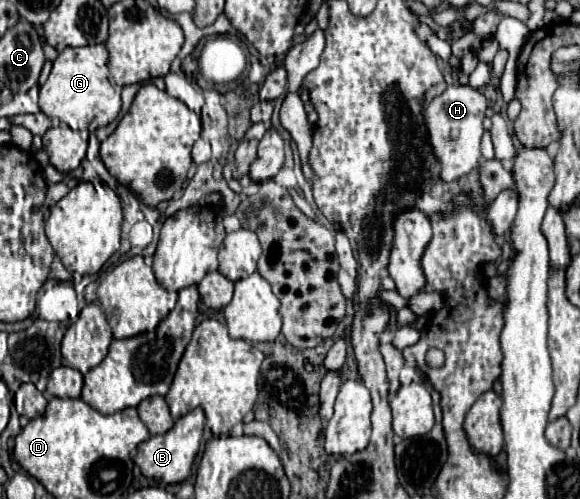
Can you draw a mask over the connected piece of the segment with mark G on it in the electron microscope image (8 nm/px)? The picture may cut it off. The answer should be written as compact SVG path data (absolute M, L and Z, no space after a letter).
M94 44L94 46L82 46L82 48L64 48L58 58L54 60L52 72L48 80L40 86L40 110L62 124L68 124L72 130L96 130L100 126L108 126L116 116L120 114L120 98L124 86L118 86L114 82L108 68L108 48L104 44Z

